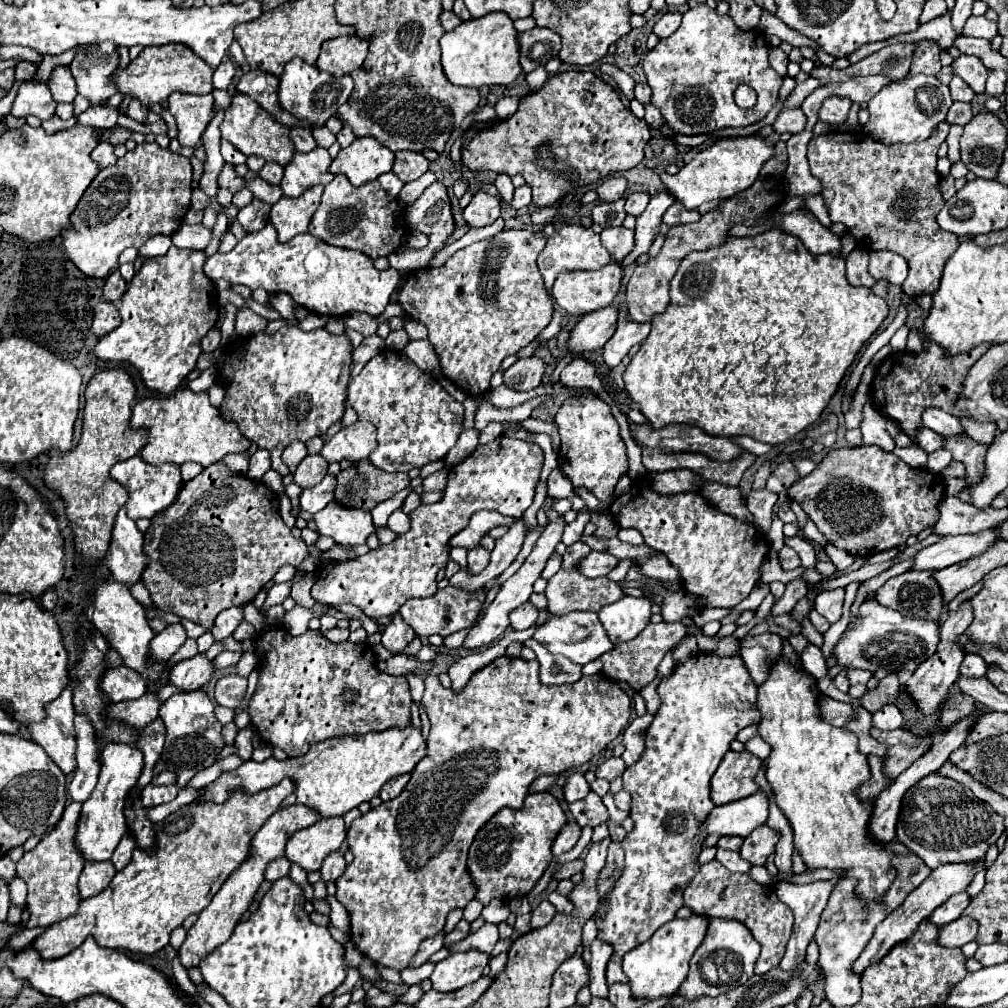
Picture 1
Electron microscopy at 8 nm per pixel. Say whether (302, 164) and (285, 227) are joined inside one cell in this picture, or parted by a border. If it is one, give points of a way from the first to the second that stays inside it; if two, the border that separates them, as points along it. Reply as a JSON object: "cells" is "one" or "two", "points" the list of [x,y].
{"cells":"two","points":[[283,195],[289,197],[298,197],[301,196],[306,190],[308,190],[308,188],[311,188],[312,186],[322,185],[325,187]]}

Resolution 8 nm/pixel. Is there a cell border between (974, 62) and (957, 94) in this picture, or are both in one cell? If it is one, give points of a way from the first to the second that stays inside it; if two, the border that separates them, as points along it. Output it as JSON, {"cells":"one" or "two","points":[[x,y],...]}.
{"cells":"two","points":[[955,75],[958,75],[960,76],[960,78],[963,78],[964,82],[966,82],[966,84],[970,86],[970,88],[975,92],[975,94]]}

